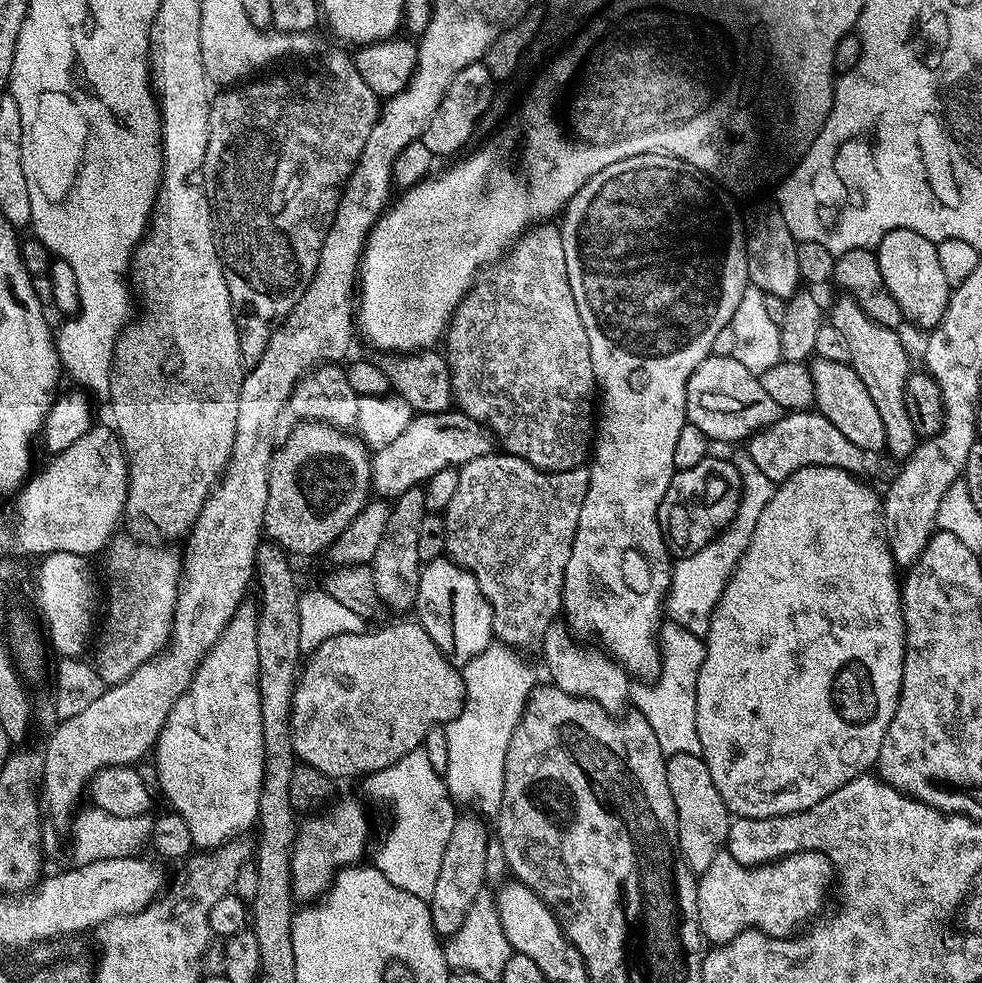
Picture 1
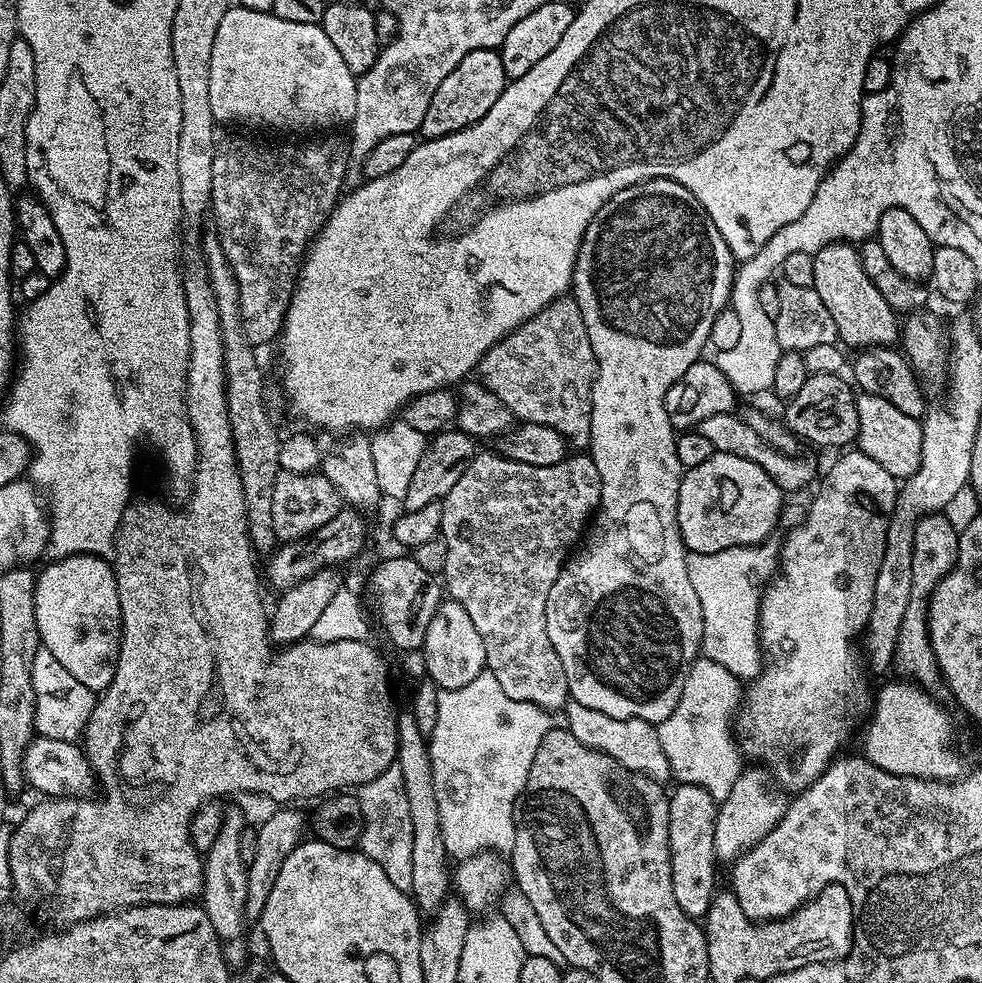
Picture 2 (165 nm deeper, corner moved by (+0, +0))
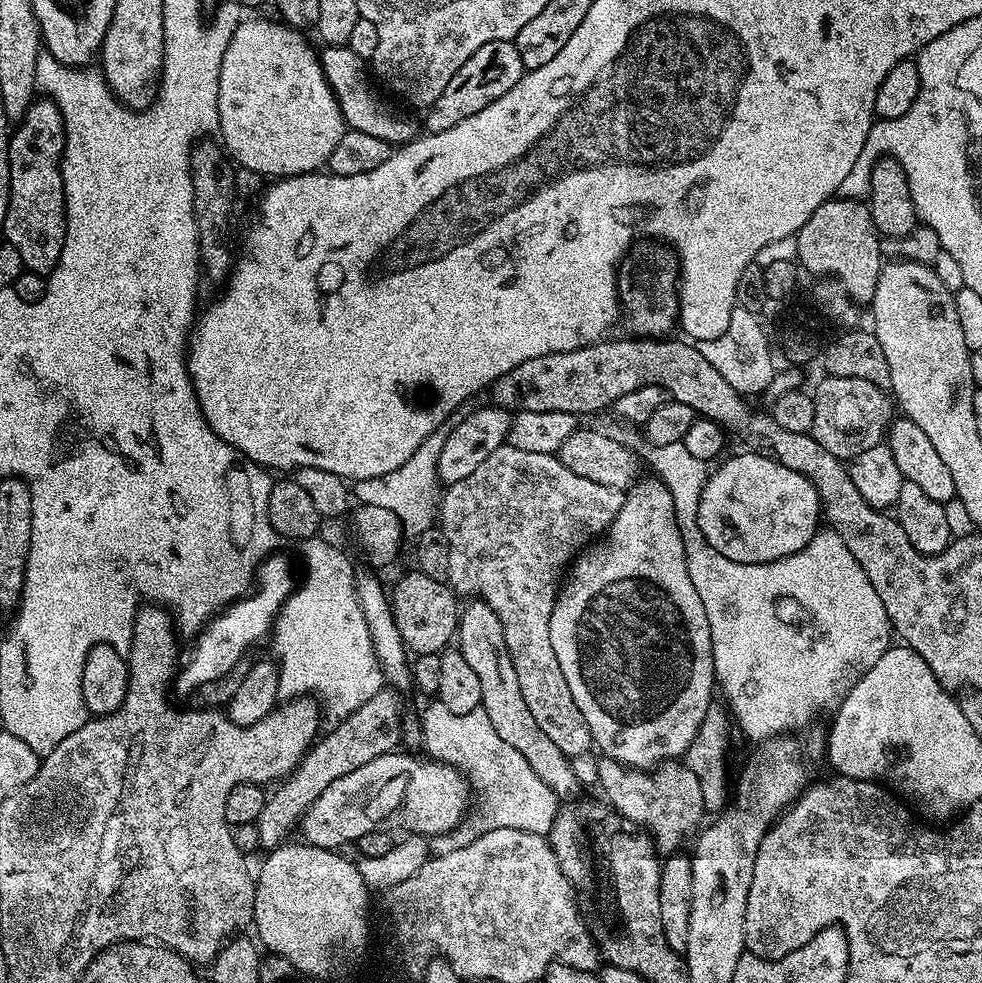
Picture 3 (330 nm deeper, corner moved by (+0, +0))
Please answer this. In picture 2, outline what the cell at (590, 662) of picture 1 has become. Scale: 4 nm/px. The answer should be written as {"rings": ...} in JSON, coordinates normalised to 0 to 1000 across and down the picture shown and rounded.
{"rings":[[[582,714],[577,717],[578,744],[589,751],[598,761],[606,761],[617,766],[632,777],[638,785],[646,785],[649,789],[661,789],[669,796],[676,796],[684,789],[682,775],[678,775],[678,767],[674,767],[674,755],[670,755],[667,740],[657,732],[626,732],[617,726],[609,726],[601,722],[601,718]]]}

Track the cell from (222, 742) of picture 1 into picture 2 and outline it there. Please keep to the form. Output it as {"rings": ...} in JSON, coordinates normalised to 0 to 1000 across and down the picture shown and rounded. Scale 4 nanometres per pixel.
{"rings":[[[232,822],[228,827],[228,838],[224,841],[222,852],[218,852],[218,861],[207,872],[208,876],[208,906],[206,922],[214,934],[214,942],[218,942],[219,949],[228,965],[228,977],[235,983],[246,980],[253,968],[248,952],[251,933],[251,889],[253,880],[246,877],[246,868],[242,862],[242,852],[246,852],[246,844],[251,841],[248,830],[240,822]]]}

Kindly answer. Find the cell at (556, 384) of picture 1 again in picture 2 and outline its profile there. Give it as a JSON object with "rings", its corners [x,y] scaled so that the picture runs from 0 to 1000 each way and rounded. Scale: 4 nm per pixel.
{"rings":[[[586,303],[558,309],[534,330],[507,347],[489,365],[488,390],[502,399],[526,428],[568,437],[587,458],[599,456],[603,394],[607,388],[607,365]]]}

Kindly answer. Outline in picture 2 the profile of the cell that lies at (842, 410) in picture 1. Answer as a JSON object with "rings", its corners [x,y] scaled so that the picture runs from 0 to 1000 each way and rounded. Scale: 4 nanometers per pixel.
{"rings":[[[876,399],[872,404],[872,412],[874,413],[874,442],[870,449],[871,455],[878,462],[890,466],[890,470],[894,470],[894,474],[899,474],[902,482],[909,484],[913,490],[926,488],[931,482],[931,478],[935,478],[935,470],[939,470],[940,430],[927,425],[927,421],[919,421],[919,417],[914,417],[908,410],[902,409],[902,405],[894,405],[894,401]]]}

